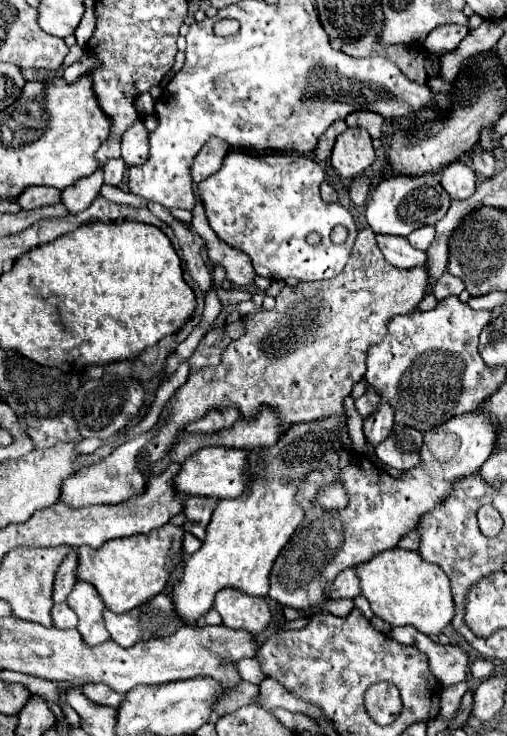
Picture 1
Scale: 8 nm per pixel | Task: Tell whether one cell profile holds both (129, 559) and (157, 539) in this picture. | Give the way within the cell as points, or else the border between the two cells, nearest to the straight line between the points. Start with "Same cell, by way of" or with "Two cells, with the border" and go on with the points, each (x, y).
Same cell, by way of (148, 559)

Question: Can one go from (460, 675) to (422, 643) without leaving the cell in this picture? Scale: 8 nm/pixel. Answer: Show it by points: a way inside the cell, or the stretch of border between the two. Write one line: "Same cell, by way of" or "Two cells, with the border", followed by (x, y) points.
Same cell, by way of (453, 672)

